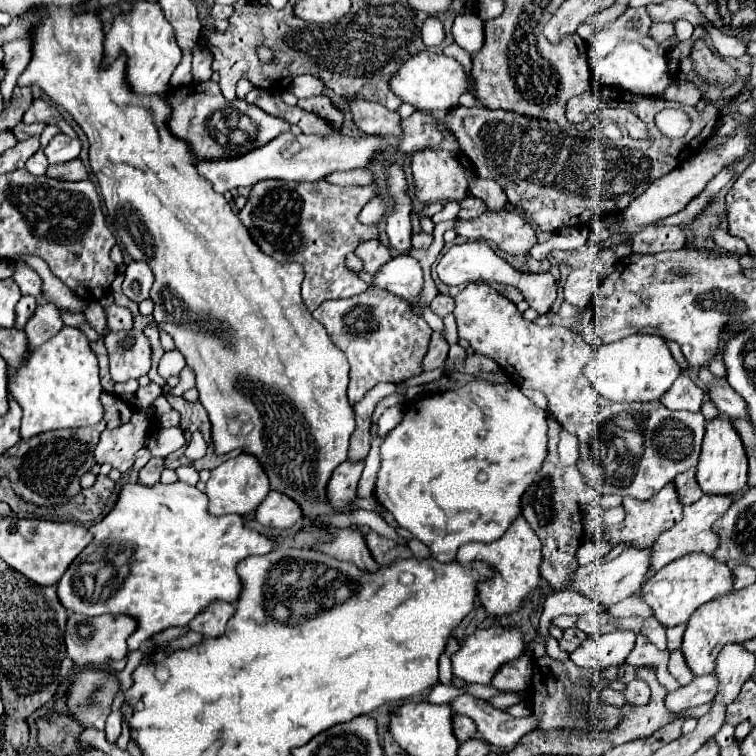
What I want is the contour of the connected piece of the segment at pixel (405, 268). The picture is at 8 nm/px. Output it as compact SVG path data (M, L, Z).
M398 254L386 264L382 264L372 278L372 286L404 298L412 308L420 310L420 314L426 318L432 330L442 332L442 320L436 318L436 314L432 314L428 304L420 302L420 294L424 288L422 268L410 254Z

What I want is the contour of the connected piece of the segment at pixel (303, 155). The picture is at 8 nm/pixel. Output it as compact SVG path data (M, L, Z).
M284 132L272 142L268 142L266 146L252 150L250 154L244 154L242 158L198 162L198 170L204 178L208 178L214 184L216 192L224 194L232 188L254 186L256 182L266 180L266 178L314 182L334 170L364 168L370 162L370 158L380 150L386 150L386 138L378 138L378 136L356 138L356 136L344 136L344 134L318 138L318 136L306 136L306 134L294 136L292 132Z

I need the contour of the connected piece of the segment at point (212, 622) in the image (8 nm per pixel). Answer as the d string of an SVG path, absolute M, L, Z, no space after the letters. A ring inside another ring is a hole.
M210 602L204 610L200 610L190 620L190 630L200 632L204 636L220 636L224 634L226 622L234 614L234 604L230 602Z

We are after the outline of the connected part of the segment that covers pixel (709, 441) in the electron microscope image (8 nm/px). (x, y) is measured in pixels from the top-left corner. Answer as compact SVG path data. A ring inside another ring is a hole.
M716 416L706 422L706 434L702 442L702 454L696 470L698 484L708 494L736 494L746 486L748 478L748 458L740 434L734 430L732 420L726 416Z

